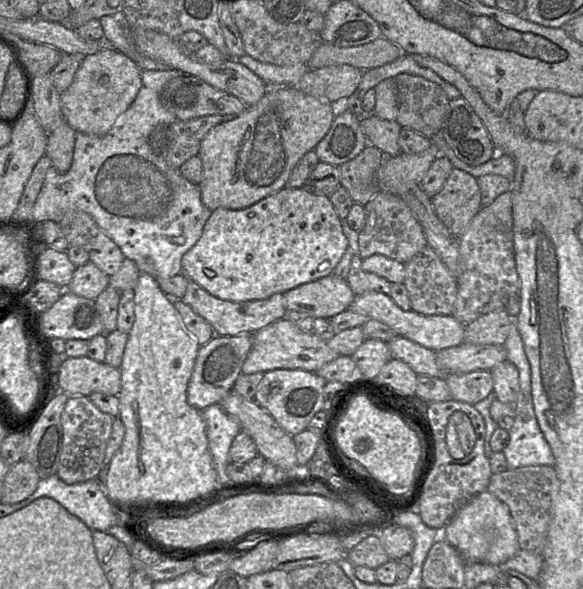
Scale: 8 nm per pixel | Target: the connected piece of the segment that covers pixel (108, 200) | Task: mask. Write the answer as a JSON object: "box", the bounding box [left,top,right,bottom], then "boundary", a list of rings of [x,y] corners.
{"box":[33,69,212,279],"boundary":[[[175,69],[143,70],[142,86],[136,98],[129,108],[118,116],[105,135],[76,132],[71,167],[64,174],[59,173],[53,166],[47,169],[33,207],[33,220],[36,223],[47,220],[59,223],[69,210],[81,210],[94,219],[121,249],[125,258],[135,262],[140,272],[163,279],[182,273],[182,257],[200,239],[212,211],[202,203],[199,185],[185,179],[179,169],[168,166],[148,144],[148,137],[156,127],[168,125],[177,119],[173,112],[164,107],[160,94],[169,81],[182,74]]]}

